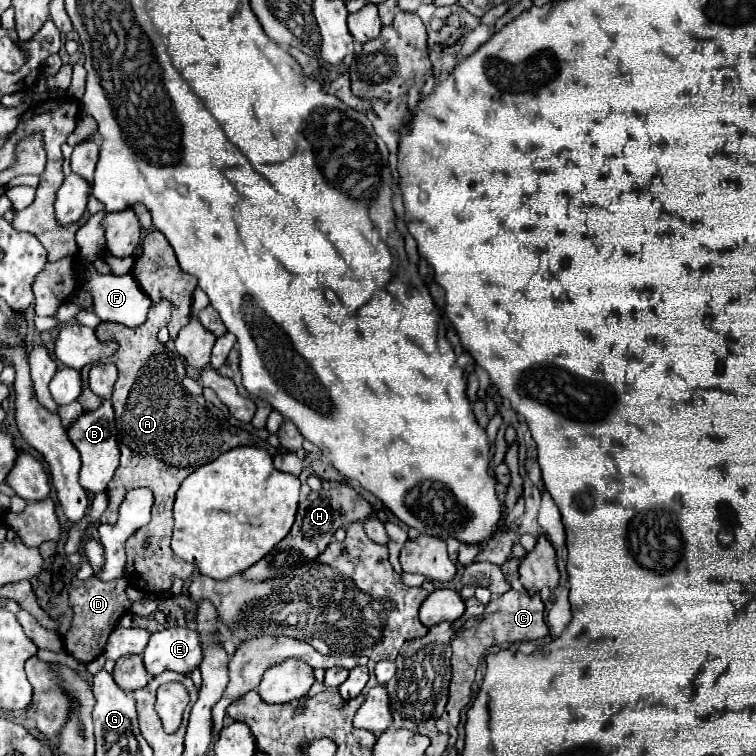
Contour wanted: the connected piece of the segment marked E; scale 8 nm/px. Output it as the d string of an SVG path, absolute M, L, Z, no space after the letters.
M166 628L150 636L150 642L142 654L146 672L152 676L164 670L190 674L200 666L204 658L200 634L190 628Z

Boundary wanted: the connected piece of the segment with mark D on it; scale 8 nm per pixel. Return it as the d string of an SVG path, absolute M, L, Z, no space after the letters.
M73 577L68 588L68 602L70 608L74 610L72 626L64 636L64 648L70 656L74 656L78 662L92 662L96 660L108 642L108 636L120 622L120 618L130 610L128 596L124 588L128 586L126 578L119 578L113 581L101 581L96 577L91 577L86 581Z

